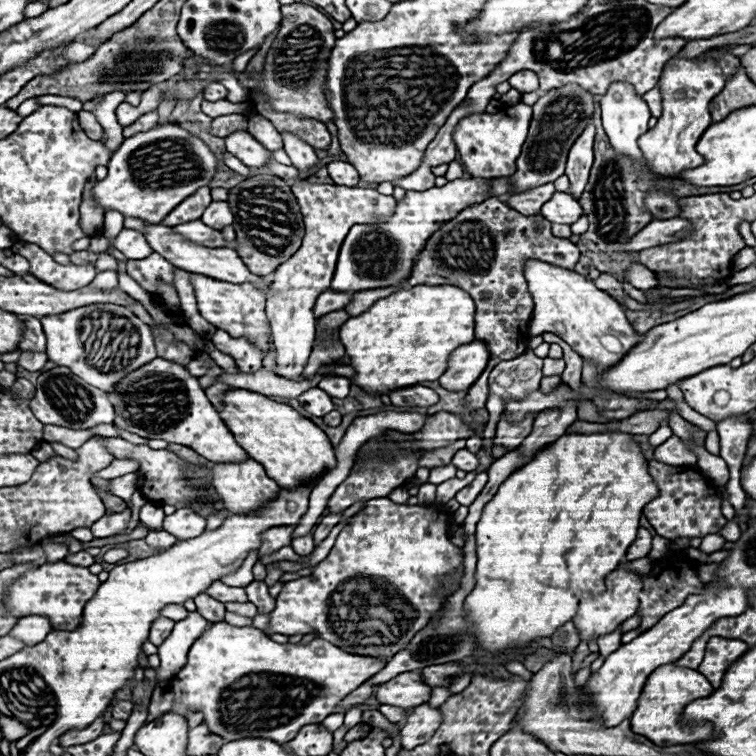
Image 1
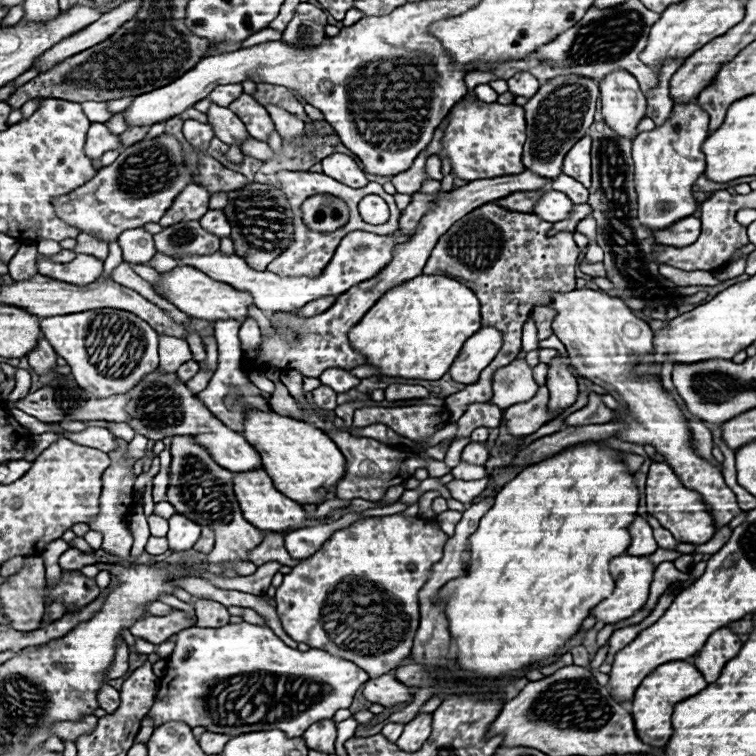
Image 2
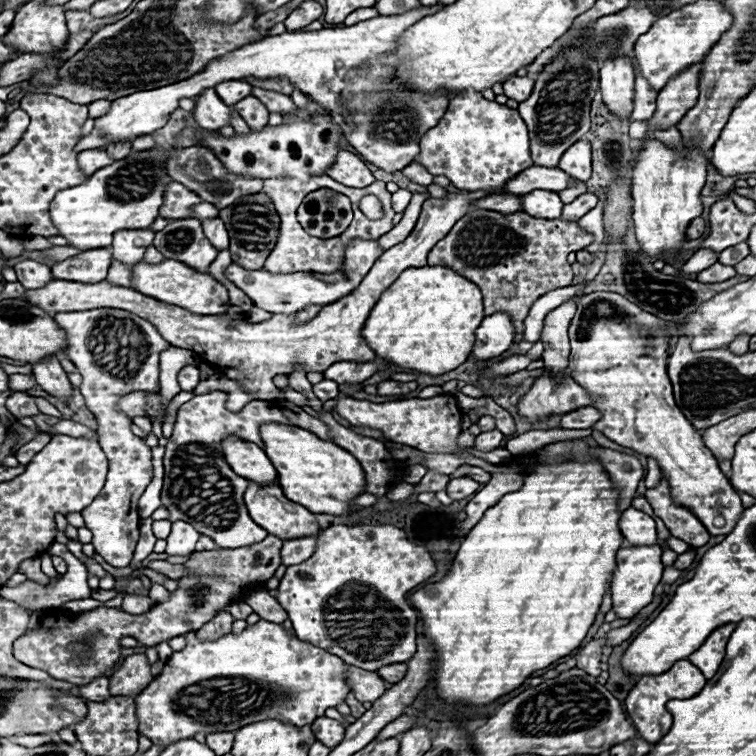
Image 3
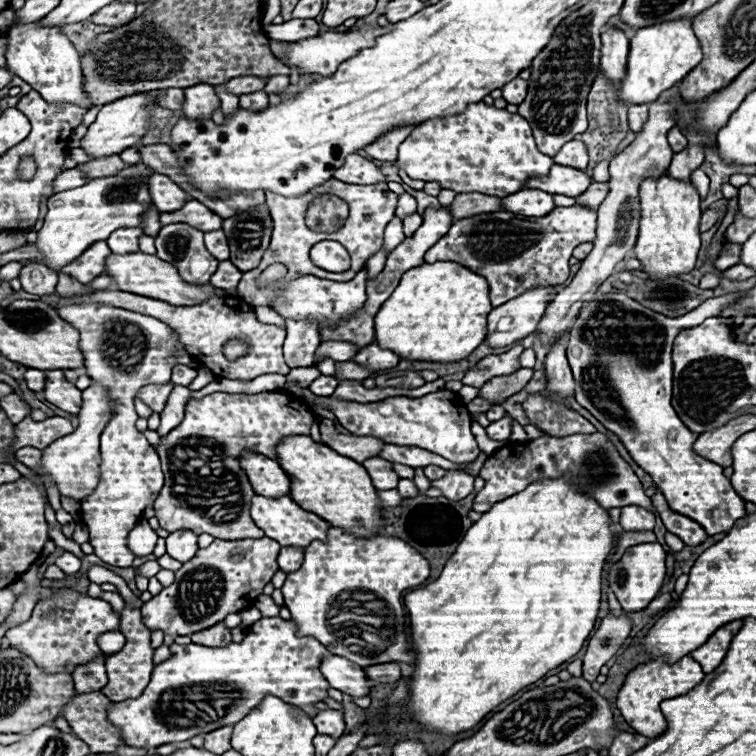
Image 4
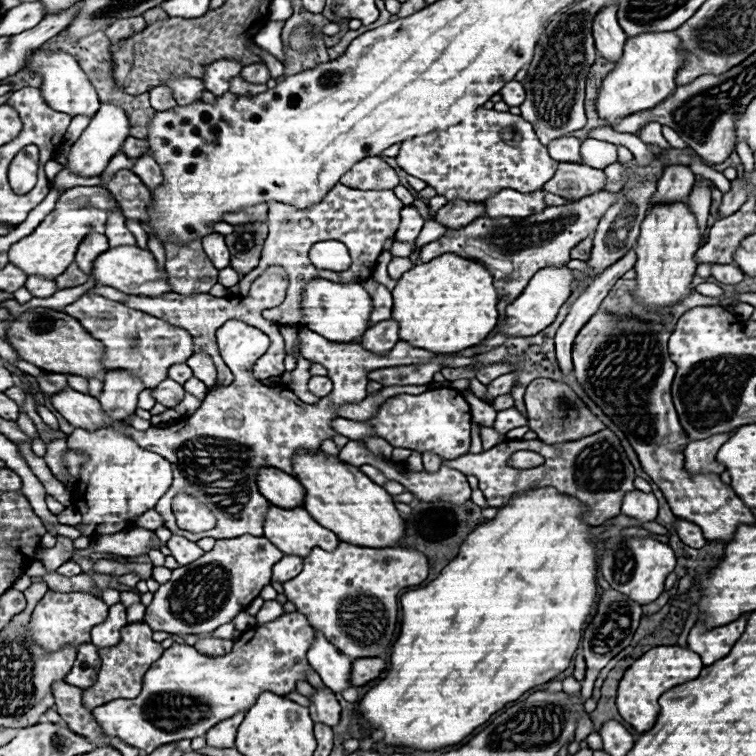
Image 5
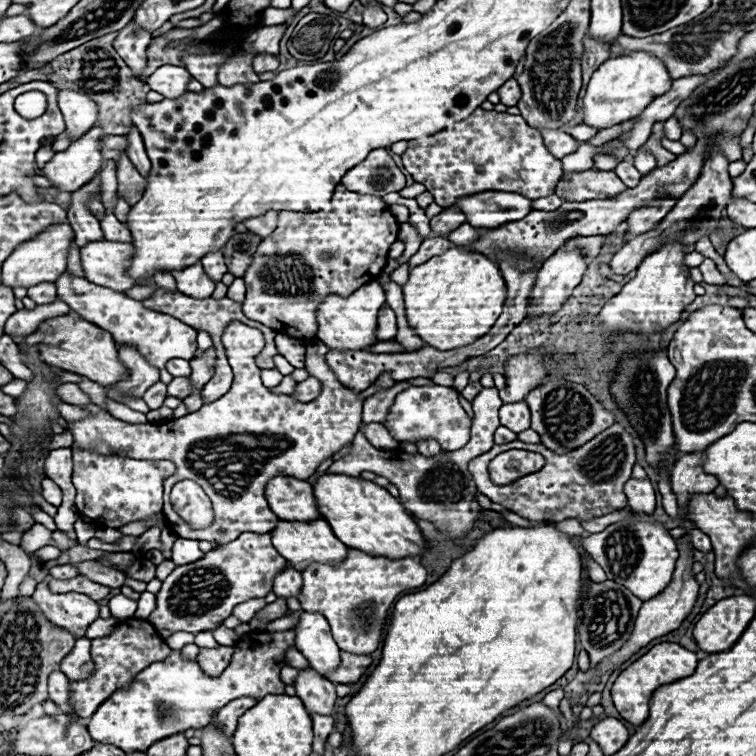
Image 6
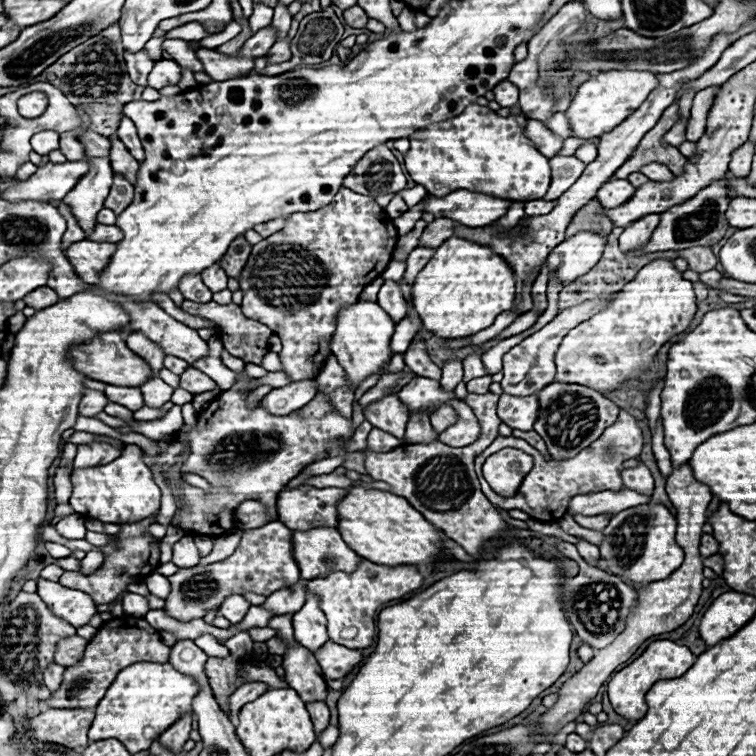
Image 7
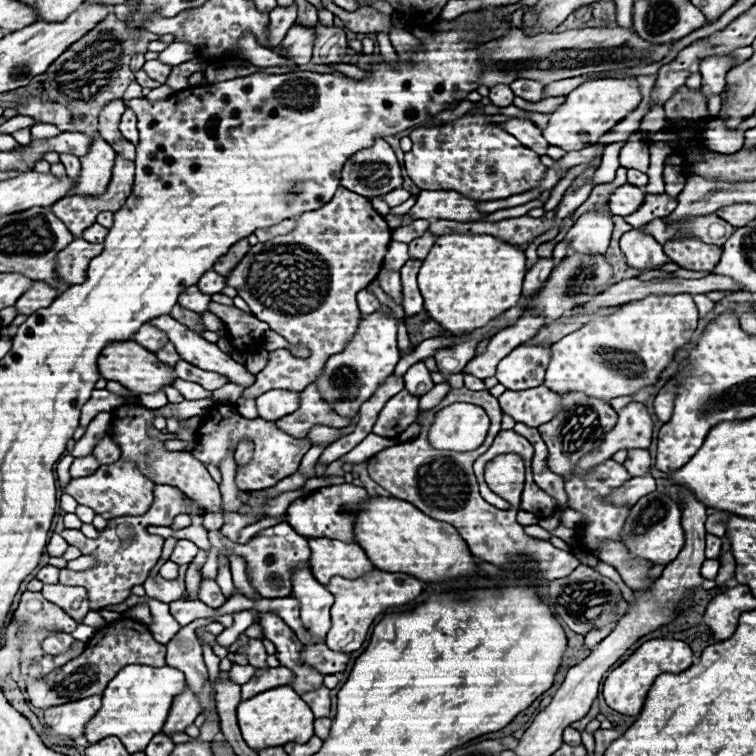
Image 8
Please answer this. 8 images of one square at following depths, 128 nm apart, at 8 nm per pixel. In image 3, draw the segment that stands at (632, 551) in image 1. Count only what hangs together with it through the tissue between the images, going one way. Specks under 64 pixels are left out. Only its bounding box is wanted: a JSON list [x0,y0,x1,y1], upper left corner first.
[620,506,656,546]

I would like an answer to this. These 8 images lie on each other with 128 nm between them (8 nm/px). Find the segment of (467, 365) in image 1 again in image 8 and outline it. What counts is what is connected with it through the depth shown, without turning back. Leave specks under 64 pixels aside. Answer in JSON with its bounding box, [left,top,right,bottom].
[566,208,612,254]

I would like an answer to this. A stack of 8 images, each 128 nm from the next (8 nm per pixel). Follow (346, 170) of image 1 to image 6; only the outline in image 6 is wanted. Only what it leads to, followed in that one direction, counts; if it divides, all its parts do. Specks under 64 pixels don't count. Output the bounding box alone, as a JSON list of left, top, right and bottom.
[342,148,406,196]

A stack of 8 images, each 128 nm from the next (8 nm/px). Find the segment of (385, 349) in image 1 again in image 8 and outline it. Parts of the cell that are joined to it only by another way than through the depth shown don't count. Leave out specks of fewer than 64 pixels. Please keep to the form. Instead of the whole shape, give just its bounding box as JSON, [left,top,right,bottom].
[418,234,526,334]

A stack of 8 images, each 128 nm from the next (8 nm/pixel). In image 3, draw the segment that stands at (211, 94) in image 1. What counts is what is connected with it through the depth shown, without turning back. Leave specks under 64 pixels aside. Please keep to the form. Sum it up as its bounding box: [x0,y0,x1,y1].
[216,80,252,104]

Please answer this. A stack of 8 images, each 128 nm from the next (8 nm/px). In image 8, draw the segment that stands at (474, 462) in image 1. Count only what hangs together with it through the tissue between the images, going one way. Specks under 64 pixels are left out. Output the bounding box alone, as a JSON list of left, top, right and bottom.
[498,386,562,428]

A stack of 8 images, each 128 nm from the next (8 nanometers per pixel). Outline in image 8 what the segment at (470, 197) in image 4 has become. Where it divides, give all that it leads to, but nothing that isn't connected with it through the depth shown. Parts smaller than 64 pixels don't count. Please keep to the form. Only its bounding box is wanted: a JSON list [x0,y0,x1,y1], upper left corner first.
[408,232,434,260]

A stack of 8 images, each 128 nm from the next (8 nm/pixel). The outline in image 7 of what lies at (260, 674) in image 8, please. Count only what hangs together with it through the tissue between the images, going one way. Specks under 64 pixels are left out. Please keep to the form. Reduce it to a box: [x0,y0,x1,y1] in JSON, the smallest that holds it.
[230,682,268,714]

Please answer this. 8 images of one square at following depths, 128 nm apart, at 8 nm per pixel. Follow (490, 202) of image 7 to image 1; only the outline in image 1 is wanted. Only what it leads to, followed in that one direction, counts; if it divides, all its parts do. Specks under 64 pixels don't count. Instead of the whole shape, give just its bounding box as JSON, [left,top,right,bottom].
[540,192,582,224]

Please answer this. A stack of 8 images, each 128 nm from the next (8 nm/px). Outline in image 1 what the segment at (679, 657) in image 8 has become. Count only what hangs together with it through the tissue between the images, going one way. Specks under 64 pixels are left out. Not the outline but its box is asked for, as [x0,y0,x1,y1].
[630,664,712,746]

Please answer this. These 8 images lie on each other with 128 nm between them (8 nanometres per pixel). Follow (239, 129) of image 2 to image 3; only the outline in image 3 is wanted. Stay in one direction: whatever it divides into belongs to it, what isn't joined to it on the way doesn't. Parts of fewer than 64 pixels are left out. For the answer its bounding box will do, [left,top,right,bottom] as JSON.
[194,88,230,130]

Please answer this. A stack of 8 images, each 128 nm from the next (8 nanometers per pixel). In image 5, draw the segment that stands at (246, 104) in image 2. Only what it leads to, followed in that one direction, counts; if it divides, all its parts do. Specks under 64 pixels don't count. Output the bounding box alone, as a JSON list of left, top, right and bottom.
[230,76,268,94]

